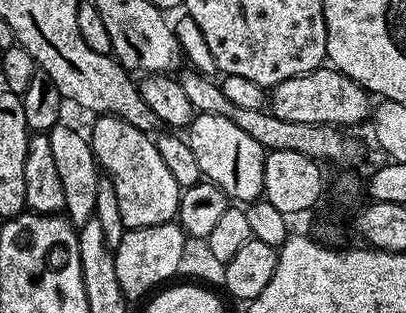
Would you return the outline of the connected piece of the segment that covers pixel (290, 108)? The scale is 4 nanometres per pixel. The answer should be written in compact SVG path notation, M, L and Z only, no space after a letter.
M319 68L312 74L301 74L273 87L268 94L268 109L280 120L354 128L350 126L358 126L365 118L367 121L371 117L372 98L364 87L357 86L352 79L338 70Z

